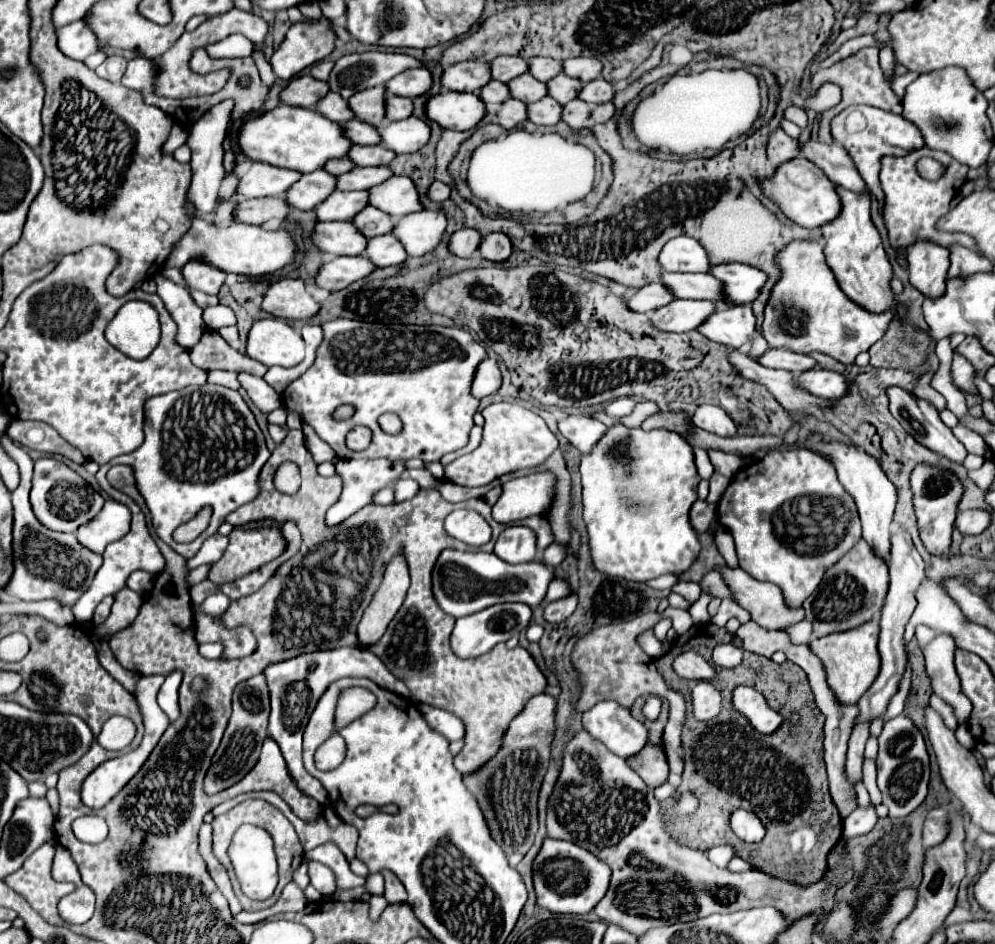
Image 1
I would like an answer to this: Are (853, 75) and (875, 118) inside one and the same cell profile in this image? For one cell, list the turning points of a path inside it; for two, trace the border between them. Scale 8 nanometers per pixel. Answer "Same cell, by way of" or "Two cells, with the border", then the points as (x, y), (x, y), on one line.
Two cells, with the border (833, 142), (830, 133), (831, 120), (848, 107), (864, 104), (883, 109), (888, 113), (901, 114)

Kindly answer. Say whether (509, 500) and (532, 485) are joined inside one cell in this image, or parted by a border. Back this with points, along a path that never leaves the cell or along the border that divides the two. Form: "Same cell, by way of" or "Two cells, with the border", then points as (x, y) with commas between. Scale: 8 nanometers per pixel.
Same cell, by way of (521, 497)

